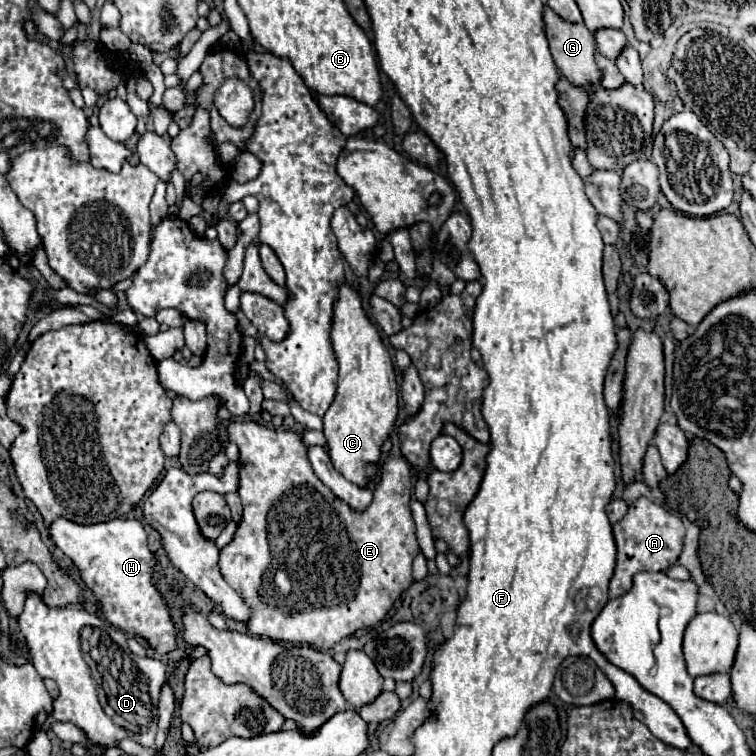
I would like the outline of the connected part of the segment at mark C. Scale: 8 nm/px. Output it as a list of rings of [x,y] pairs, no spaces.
[[[346,281],[340,283],[338,299],[334,303],[332,347],[334,347],[338,365],[340,365],[340,377],[338,377],[336,401],[330,405],[330,409],[322,417],[324,419],[324,435],[328,439],[328,453],[330,453],[332,465],[348,481],[364,487],[376,475],[376,469],[380,463],[380,445],[384,443],[384,439],[388,439],[388,435],[394,427],[394,421],[398,415],[398,385],[396,385],[396,375],[394,375],[390,353],[386,351],[378,329],[370,323],[364,307],[362,307],[360,293],[352,285],[348,285]]]

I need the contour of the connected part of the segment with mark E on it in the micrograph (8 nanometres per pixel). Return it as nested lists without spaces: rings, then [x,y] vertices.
[[[232,419],[230,425],[228,425],[228,439],[232,443],[236,443],[238,449],[240,449],[238,495],[240,495],[242,505],[244,505],[244,515],[242,515],[242,521],[238,525],[238,531],[236,531],[234,539],[220,551],[220,571],[222,571],[222,577],[226,579],[226,583],[244,599],[244,603],[250,609],[250,619],[246,621],[248,631],[252,635],[268,637],[268,639],[278,641],[278,643],[294,643],[294,645],[306,643],[306,645],[310,645],[318,651],[330,651],[340,639],[352,635],[358,629],[368,629],[368,627],[376,625],[378,621],[382,621],[386,617],[388,609],[394,605],[394,601],[412,585],[412,581],[414,581],[412,559],[420,551],[418,543],[416,543],[416,535],[414,535],[414,521],[412,521],[412,515],[410,515],[410,509],[408,509],[410,493],[412,493],[412,475],[410,475],[410,467],[408,467],[406,459],[390,455],[382,461],[380,481],[374,487],[372,503],[368,505],[368,509],[356,511],[348,503],[338,499],[324,483],[318,481],[318,477],[310,469],[310,463],[306,461],[306,447],[304,447],[298,433],[288,431],[288,429],[270,429],[270,427],[266,427],[266,425],[262,425],[254,419],[244,419],[244,421],[234,421]]]

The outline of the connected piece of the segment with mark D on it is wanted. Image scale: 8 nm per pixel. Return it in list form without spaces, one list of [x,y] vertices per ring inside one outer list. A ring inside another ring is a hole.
[[[28,591],[24,601],[24,611],[18,615],[18,625],[22,637],[28,643],[32,665],[40,673],[40,677],[54,679],[60,695],[54,699],[54,713],[43,724],[47,732],[54,721],[72,721],[76,723],[94,743],[112,747],[120,739],[128,737],[144,747],[154,747],[156,725],[158,725],[158,695],[160,687],[166,681],[166,667],[162,661],[152,657],[138,657],[128,647],[128,637],[124,631],[90,615],[86,609],[78,607],[48,607],[40,593]],[[84,625],[92,625],[102,629],[108,637],[108,653],[98,663],[98,673],[104,677],[110,675],[110,681],[96,681],[90,675],[88,663],[80,651],[80,629]]]

